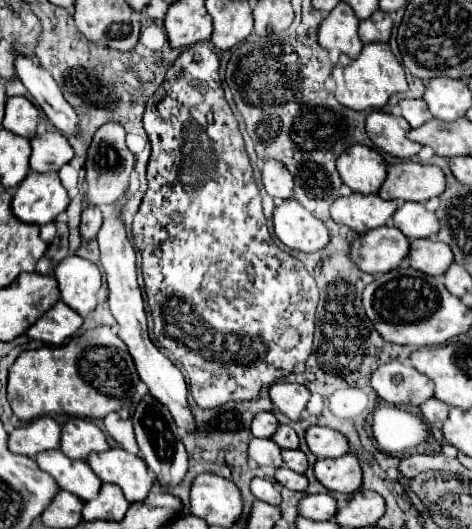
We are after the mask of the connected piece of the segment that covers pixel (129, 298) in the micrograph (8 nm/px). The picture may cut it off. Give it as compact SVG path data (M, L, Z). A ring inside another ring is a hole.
M114 203L112 205L112 215L104 219L100 231L98 231L98 245L100 245L100 257L102 257L102 267L106 271L106 281L108 281L108 289L110 289L110 311L114 315L114 319L118 321L118 337L126 343L134 365L138 369L140 379L148 385L150 395L154 395L160 403L164 403L174 421L178 423L178 427L186 433L194 433L196 431L196 421L192 415L192 409L188 405L188 389L186 389L186 381L184 375L180 373L180 369L162 353L158 351L158 347L150 341L148 337L148 323L146 323L146 311L144 311L144 303L142 303L142 295L140 295L140 287L136 281L136 253L132 243L128 241L128 233L126 233L126 225L122 221L122 203Z

